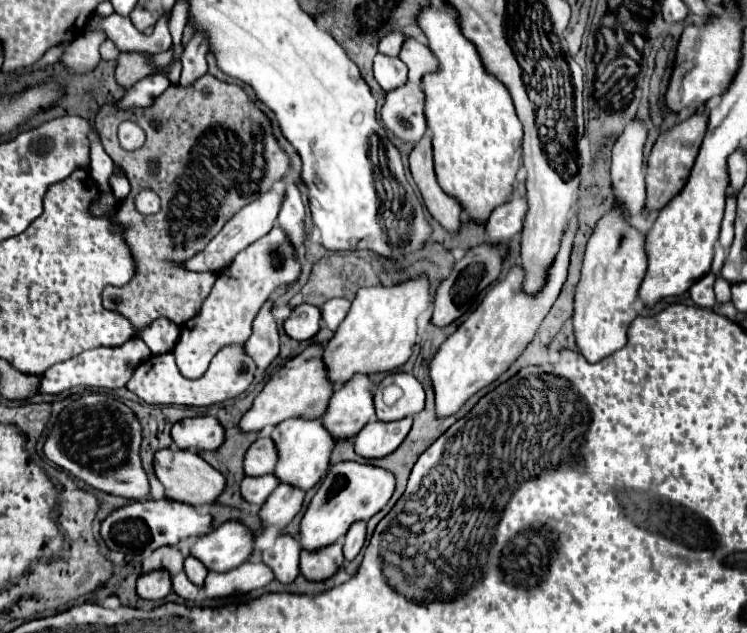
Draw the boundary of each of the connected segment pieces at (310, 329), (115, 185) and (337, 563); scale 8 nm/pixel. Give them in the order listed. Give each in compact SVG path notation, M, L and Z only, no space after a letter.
M299 305L293 309L291 317L285 321L285 333L295 341L313 339L319 331L321 313L315 305Z
M113 173L113 175L109 177L109 181L111 181L111 189L113 189L115 197L117 197L119 201L123 201L123 199L129 195L129 181L127 181L127 177L121 175L121 173Z
M341 543L329 545L315 553L301 551L301 575L309 581L327 581L343 565Z

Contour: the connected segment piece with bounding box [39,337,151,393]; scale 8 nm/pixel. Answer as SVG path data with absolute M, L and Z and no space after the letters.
M139 337L129 339L125 345L121 347L105 347L105 349L93 349L93 351L85 351L69 361L61 361L51 365L41 379L39 385L39 393L61 393L65 389L71 387L101 387L101 389L119 389L125 387L129 377L133 375L133 369L137 369L137 365L141 365L141 361L145 361L145 357L149 357L149 349L145 349L145 343Z

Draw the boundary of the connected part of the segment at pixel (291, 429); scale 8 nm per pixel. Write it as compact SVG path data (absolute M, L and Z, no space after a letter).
M321 419L317 421L283 421L281 425L271 429L271 439L275 443L279 461L273 471L273 475L283 485L297 487L301 491L309 491L329 469L329 455L335 447L335 441L331 441L331 435L321 425Z

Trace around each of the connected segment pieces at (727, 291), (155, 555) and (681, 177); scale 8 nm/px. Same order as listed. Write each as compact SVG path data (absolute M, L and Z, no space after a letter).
M717 279L717 283L715 283L715 299L717 299L717 303L731 301L731 285L725 279Z
M161 547L161 549L153 551L151 557L141 565L141 573L165 569L169 575L177 575L179 571L183 571L183 561L185 561L185 557L181 555L179 549Z
M695 113L681 125L675 125L671 133L661 135L657 143L653 145L653 151L647 159L647 171L645 171L645 183L647 183L647 201L645 209L647 211L659 211L663 209L687 183L689 171L695 163L695 157L699 153L699 145L703 141L707 129L707 115L705 113Z

